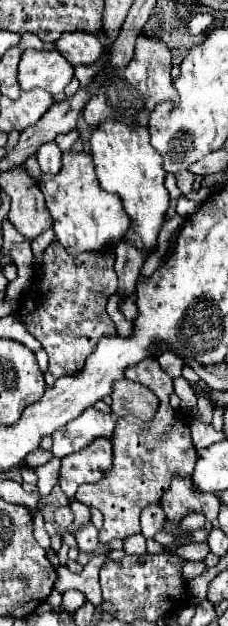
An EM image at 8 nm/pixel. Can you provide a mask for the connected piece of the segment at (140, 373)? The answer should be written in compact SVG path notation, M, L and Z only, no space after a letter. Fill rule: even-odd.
M145 358L125 370L125 378L139 382L153 390L159 398L159 410L151 424L137 422L135 418L117 420L113 444L113 470L99 484L81 484L77 490L77 502L85 506L95 506L103 514L103 528L99 532L99 542L109 544L113 538L129 538L139 534L139 514L147 504L159 502L175 476L189 478L195 468L197 452L191 444L191 418L177 414L169 404L169 394L173 392L171 378L159 368L157 358Z

